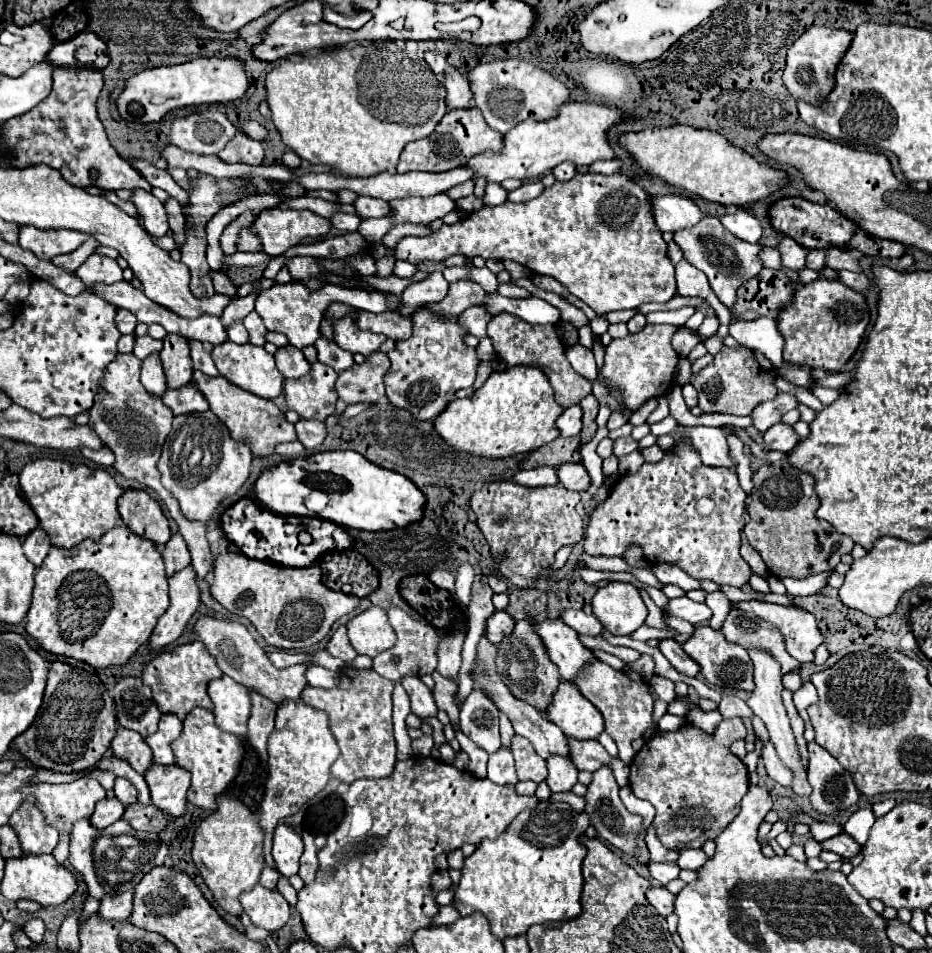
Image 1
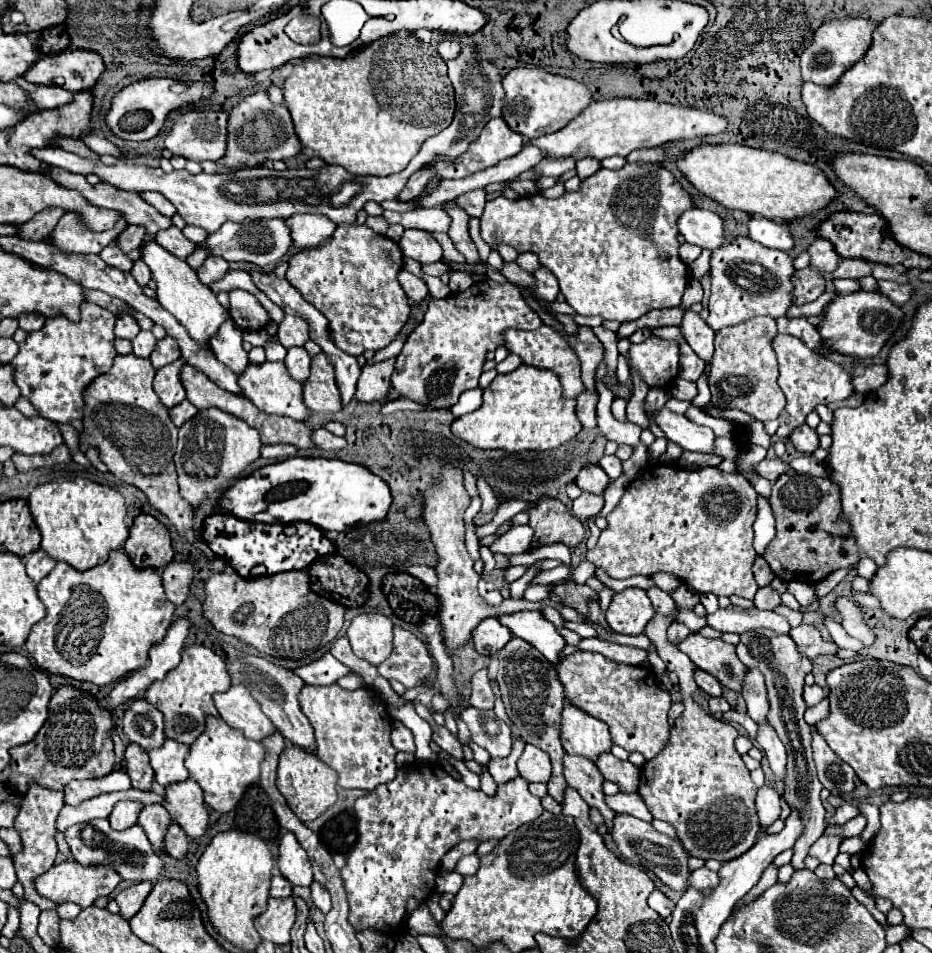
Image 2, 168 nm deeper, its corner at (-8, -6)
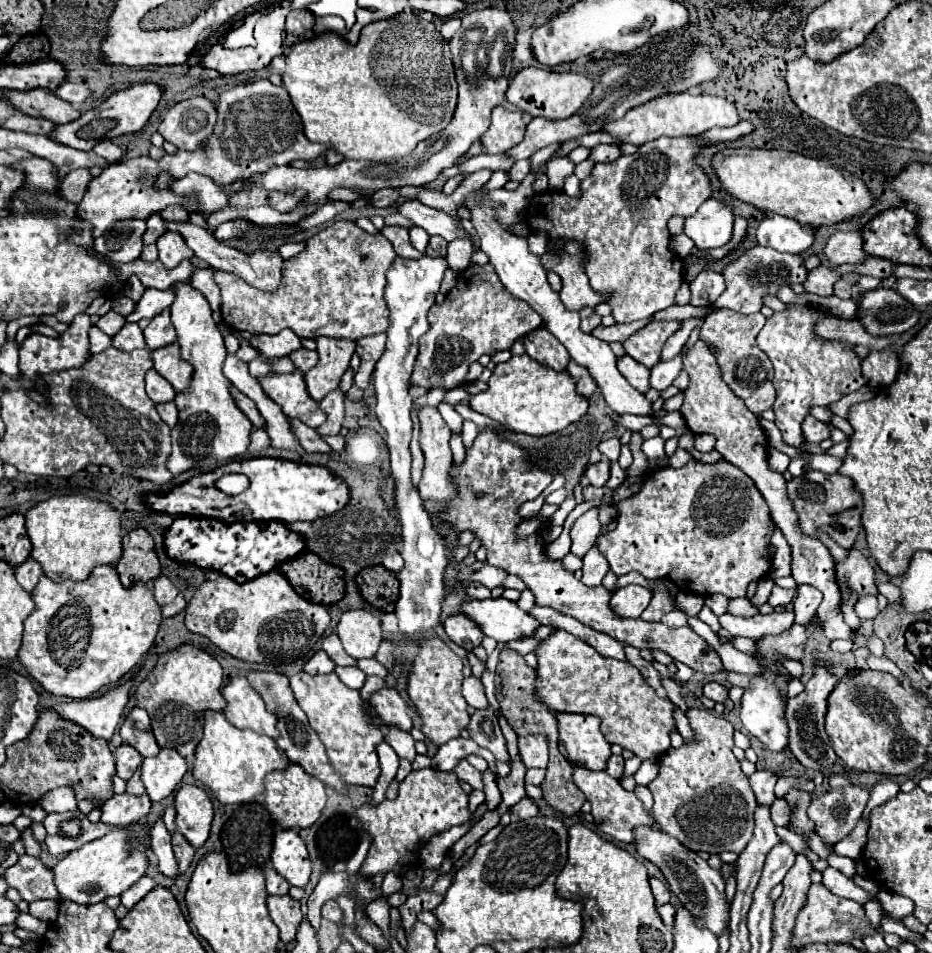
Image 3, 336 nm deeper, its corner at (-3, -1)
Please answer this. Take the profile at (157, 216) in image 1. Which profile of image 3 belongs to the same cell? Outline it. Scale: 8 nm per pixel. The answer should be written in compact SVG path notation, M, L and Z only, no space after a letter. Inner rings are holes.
M176 231L164 233L164 235L156 241L156 245L158 245L158 251L160 251L160 261L162 261L168 269L174 269L180 261L194 257L194 253L190 253L188 245L182 241L182 235L178 235Z

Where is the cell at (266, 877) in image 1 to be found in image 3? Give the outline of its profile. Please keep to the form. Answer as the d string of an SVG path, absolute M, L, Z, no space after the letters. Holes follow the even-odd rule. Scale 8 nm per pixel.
M268 867L268 869L264 871L264 875L266 875L266 891L268 891L270 895L286 895L286 893L288 893L290 883L288 883L282 875L278 875L272 867Z

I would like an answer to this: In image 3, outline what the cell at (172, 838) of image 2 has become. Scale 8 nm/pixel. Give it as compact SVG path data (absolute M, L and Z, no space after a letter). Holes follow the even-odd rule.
M180 833L172 835L172 847L174 847L176 859L178 859L178 865L180 865L180 873L186 873L186 869L192 863L192 857L194 857L194 847Z

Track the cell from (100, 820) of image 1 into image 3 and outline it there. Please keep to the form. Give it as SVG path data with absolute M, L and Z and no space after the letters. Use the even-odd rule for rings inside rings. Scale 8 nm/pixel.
M128 793L112 795L102 805L102 823L112 827L126 827L146 817L150 811L150 805L152 803L146 795L140 795L140 797L128 795Z

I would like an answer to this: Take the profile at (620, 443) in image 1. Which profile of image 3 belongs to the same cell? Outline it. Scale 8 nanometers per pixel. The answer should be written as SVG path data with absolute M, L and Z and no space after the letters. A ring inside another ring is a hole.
M616 437L606 439L606 441L602 441L602 443L598 445L598 449L600 449L600 453L602 453L606 459L616 461L618 455L620 455L620 441L618 441Z

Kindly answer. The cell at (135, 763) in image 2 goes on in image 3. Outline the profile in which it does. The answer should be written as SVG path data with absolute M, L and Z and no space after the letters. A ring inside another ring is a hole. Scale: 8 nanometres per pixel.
M126 743L120 745L114 755L116 755L116 775L118 775L120 779L128 781L128 779L134 775L134 771L140 767L142 755L140 755L134 747L130 747L130 745L126 745Z

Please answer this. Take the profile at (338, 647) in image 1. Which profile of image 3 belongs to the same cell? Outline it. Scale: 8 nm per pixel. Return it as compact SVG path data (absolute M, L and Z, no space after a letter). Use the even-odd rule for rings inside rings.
M332 633L332 635L328 635L328 637L324 639L322 651L326 651L326 655L330 655L330 659L332 659L336 665L356 665L356 659L352 659L352 657L344 651L344 647L342 647L342 643L340 643L340 639L338 639L336 633Z

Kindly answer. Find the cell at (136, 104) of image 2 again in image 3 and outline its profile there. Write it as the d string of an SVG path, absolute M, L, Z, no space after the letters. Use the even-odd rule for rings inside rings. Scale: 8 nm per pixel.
M152 83L134 85L130 89L112 93L112 97L108 97L108 101L104 101L96 109L90 109L90 111L82 113L80 119L76 119L74 123L56 125L54 131L48 137L52 141L68 145L72 149L88 149L88 147L92 147L90 143L96 143L96 141L102 141L102 139L114 139L114 137L126 135L126 133L136 133L146 125L146 121L150 119L150 115L158 107L160 97L162 97L162 89L158 85L152 85Z

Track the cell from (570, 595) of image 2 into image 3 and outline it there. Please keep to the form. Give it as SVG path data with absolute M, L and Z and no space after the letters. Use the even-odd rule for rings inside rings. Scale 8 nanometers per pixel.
M482 429L474 439L472 447L466 451L464 463L452 463L450 475L454 477L454 485L458 489L456 499L446 503L438 501L422 501L424 511L430 517L438 517L442 521L438 535L446 537L450 531L462 533L472 531L476 539L486 547L486 561L498 569L504 569L508 575L520 577L526 587L534 593L536 605L552 607L564 615L578 619L580 623L606 633L620 641L622 645L630 645L636 649L658 649L668 653L672 659L688 665L700 673L716 673L722 669L722 661L714 653L714 649L688 625L686 627L666 627L664 623L648 623L644 619L624 619L618 617L610 609L612 593L600 587L586 587L582 581L574 579L572 571L568 571L562 561L554 561L546 555L542 533L532 533L528 537L518 537L516 529L524 521L518 515L522 503L536 499L550 483L552 475L532 465L530 453L520 445L502 439L494 429Z

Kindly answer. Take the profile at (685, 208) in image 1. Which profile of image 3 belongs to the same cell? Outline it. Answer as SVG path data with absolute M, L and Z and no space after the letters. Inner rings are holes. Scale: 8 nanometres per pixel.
M708 199L696 215L686 217L684 233L698 249L724 247L732 239L732 211L718 199Z

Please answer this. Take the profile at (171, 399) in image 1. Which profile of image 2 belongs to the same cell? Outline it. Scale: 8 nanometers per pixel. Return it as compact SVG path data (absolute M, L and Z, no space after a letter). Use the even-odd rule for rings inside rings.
M183 400L181 404L177 404L175 408L171 408L171 410L169 410L169 414L171 414L171 418L173 418L175 426L181 426L185 420L193 418L197 412L199 412L199 410L197 410L189 400Z

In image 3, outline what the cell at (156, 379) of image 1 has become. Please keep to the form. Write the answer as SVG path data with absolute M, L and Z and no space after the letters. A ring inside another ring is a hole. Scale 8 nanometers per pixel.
M164 309L160 315L150 319L150 325L144 329L144 339L146 339L146 347L150 351L176 341L176 331L170 321L170 309Z

